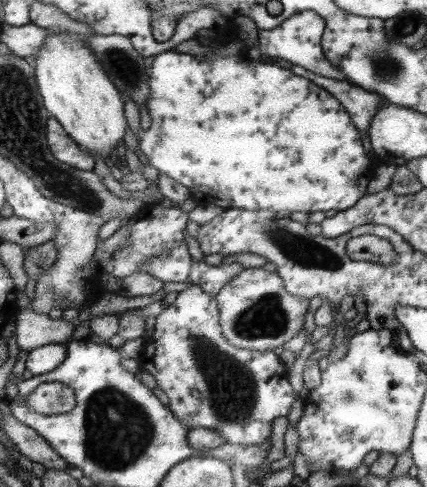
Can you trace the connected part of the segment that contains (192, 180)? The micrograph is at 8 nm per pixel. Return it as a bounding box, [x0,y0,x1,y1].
[139,52,375,213]

